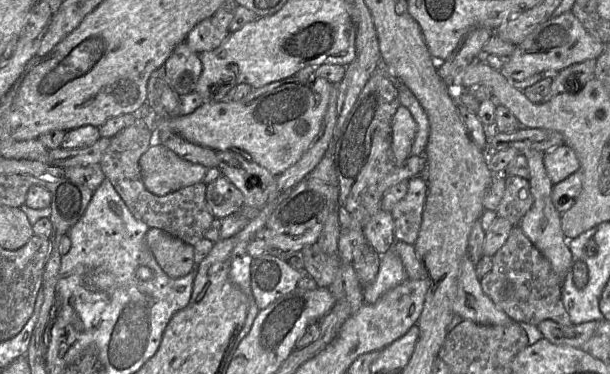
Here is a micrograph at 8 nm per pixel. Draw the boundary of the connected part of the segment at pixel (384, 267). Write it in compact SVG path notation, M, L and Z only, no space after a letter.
M390 248L387 252L380 256L378 272L373 282L369 284L363 291L364 303L375 303L383 294L406 279L407 275L401 258Z

